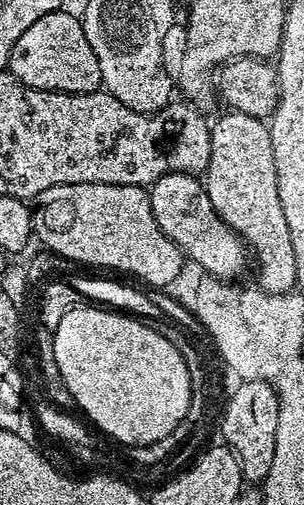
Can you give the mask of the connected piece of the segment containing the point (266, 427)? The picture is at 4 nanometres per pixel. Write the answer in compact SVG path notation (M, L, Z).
M246 379L236 384L233 396L225 403L225 412L221 415L221 435L224 446L237 456L241 466L241 477L246 484L264 484L267 473L271 473L271 461L275 461L275 429L279 425L279 401L273 386L258 379Z

